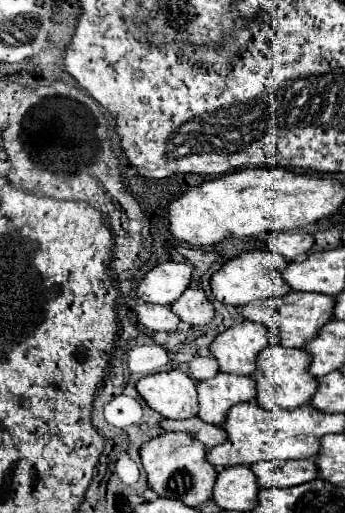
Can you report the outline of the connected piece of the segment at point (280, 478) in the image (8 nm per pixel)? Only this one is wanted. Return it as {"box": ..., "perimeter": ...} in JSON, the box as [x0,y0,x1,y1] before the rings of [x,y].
{"box":[251,459,319,487],"perimeter":[[[313,459],[301,461],[259,461],[251,465],[261,487],[295,487],[319,477]]]}

